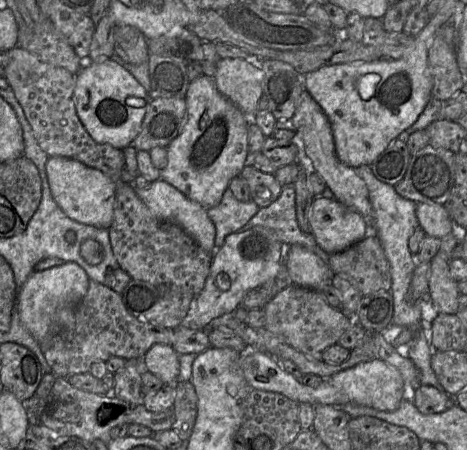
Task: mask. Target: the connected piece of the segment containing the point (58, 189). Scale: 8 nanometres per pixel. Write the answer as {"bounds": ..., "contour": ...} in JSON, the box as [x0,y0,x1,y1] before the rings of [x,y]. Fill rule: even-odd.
{"bounds":[46,157,116,229],"contour":[[[49,157],[46,174],[54,201],[72,220],[79,223],[109,229],[116,201],[116,185],[112,179],[82,162],[66,157]]]}

